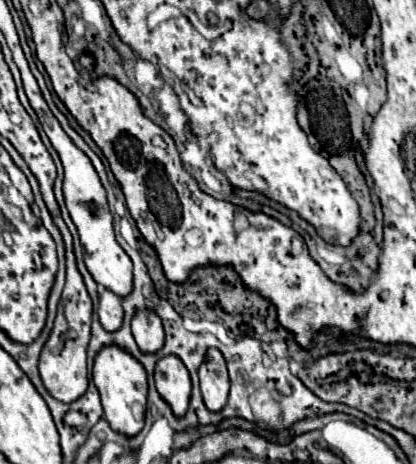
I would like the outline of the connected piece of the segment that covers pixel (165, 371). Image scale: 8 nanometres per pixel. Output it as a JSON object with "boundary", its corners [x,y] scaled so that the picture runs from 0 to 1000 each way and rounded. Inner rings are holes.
{"boundary":[[[394,767],[375,780],[370,793],[375,836],[385,853],[413,875],[423,897],[438,897],[452,884],[457,866],[457,806],[447,802],[447,789],[428,767]]]}

